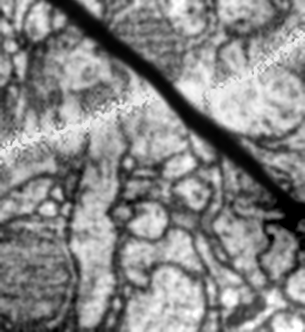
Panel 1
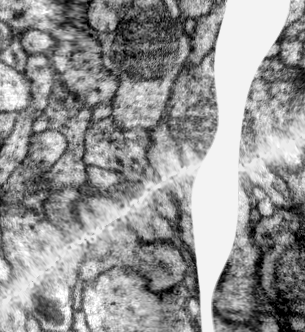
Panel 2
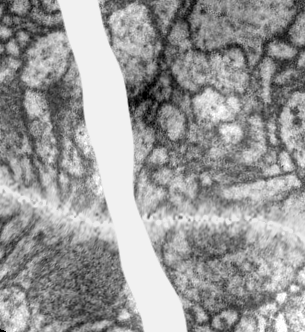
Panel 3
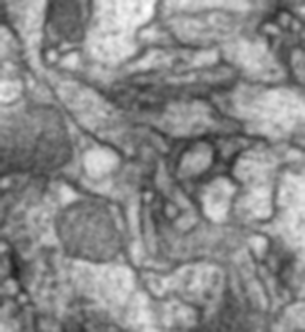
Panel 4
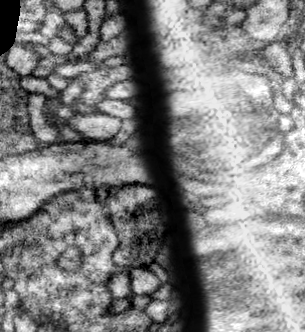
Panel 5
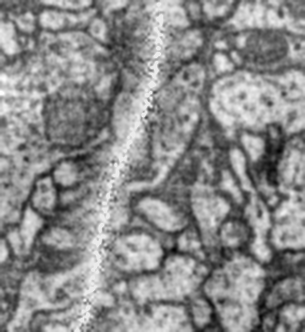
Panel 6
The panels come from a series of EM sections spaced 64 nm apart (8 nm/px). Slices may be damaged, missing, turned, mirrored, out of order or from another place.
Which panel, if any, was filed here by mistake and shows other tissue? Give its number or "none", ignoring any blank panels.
5

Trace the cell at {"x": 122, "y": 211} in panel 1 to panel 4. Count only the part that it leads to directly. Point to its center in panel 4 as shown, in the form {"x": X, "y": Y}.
{"x": 184, "y": 223}

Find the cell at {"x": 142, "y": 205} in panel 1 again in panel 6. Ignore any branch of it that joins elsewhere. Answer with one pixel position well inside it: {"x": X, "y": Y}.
{"x": 136, "y": 254}

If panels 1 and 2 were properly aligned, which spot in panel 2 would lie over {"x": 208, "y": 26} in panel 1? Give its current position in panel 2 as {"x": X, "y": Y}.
{"x": 78, "y": 22}

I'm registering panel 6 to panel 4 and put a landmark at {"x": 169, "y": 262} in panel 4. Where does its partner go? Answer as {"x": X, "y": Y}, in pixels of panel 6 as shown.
{"x": 68, "y": 202}

